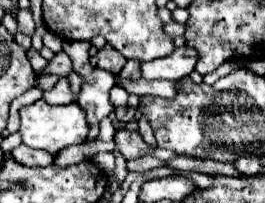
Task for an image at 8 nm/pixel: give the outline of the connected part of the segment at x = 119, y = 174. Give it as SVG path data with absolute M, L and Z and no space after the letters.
M114 149L113 154L115 156L115 178L118 181L119 187L121 187L122 182L128 174L126 167L127 160L124 159L124 156L117 149Z

